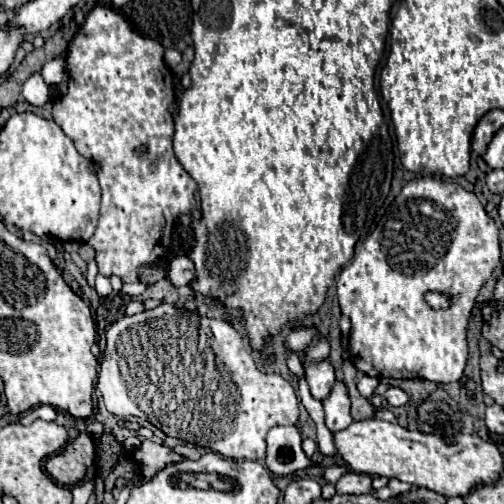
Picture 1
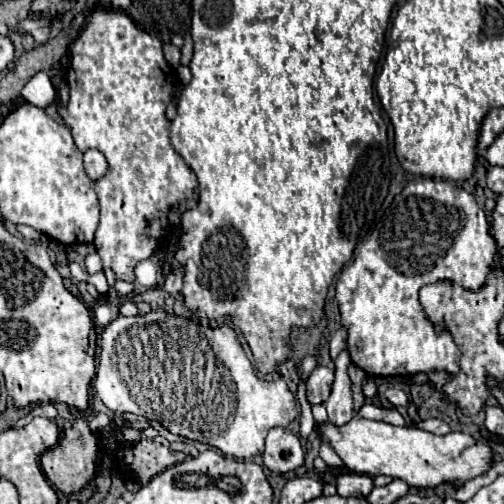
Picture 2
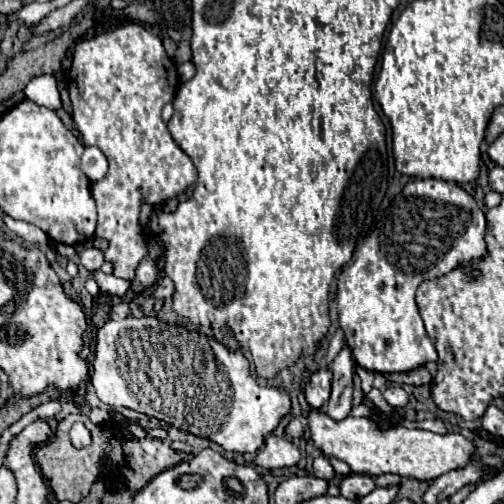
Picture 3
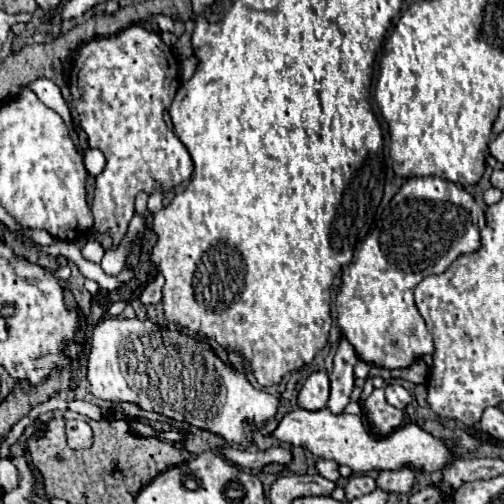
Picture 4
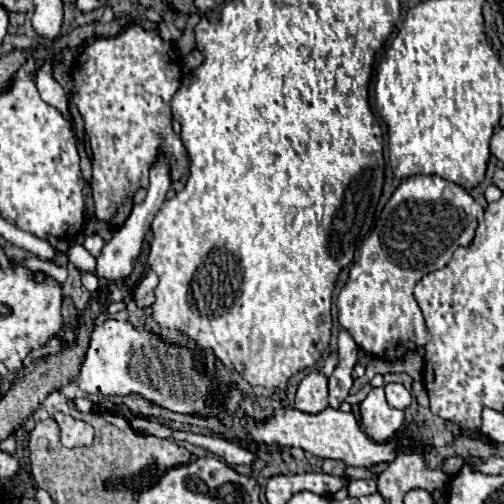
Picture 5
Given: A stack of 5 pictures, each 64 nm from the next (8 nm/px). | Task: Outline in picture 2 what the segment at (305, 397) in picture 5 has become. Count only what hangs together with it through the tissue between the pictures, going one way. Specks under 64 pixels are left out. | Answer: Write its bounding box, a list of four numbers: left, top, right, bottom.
[306,366,334,402]

